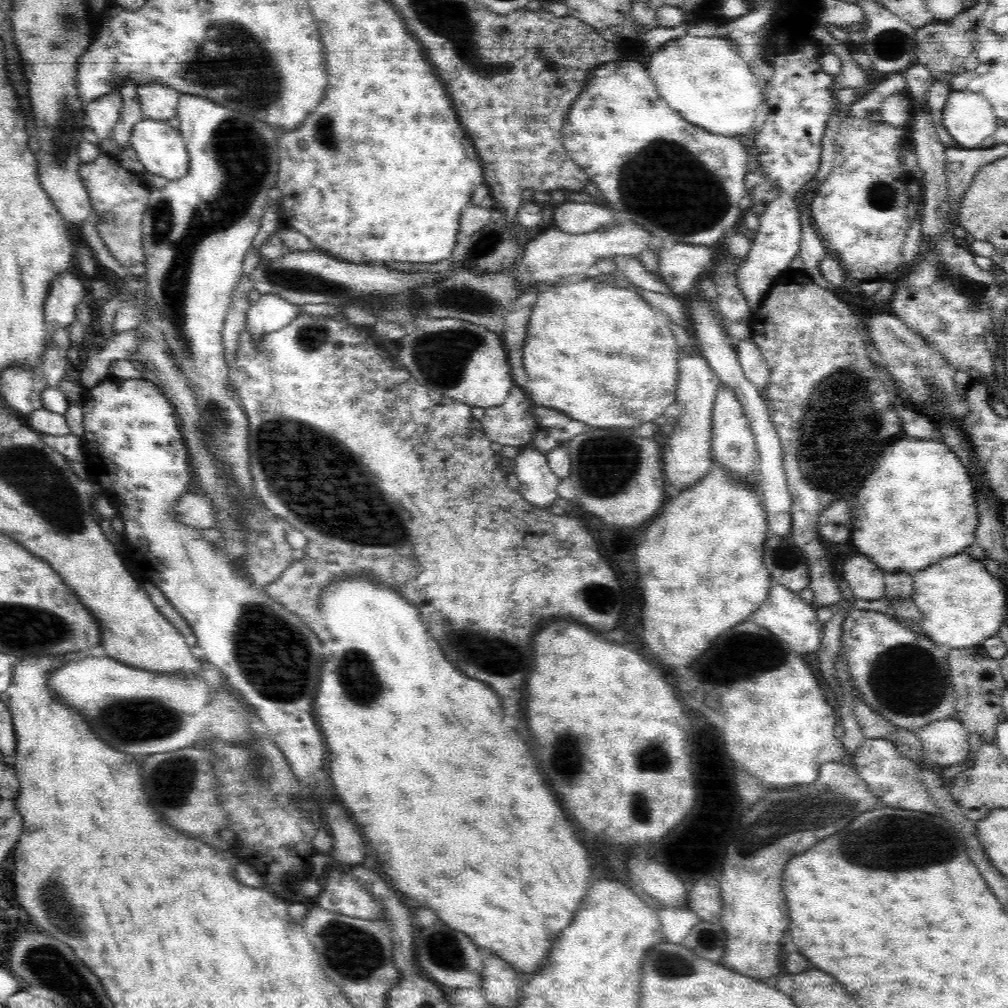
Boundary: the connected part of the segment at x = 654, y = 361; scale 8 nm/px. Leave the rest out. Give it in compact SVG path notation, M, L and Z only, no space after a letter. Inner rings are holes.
M589 274L578 276L574 283L547 286L538 292L532 306L522 350L524 368L530 381L522 388L527 401L559 410L572 420L596 428L632 428L652 422L676 400L678 347L669 323L668 317L660 314L632 287L621 288L607 281L599 282Z

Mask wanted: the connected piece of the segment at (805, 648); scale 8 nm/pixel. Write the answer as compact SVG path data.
M777 583L770 588L766 602L754 614L749 615L747 620L783 638L799 655L817 651L822 642L824 622L817 618L815 606L808 604L798 592L792 592Z

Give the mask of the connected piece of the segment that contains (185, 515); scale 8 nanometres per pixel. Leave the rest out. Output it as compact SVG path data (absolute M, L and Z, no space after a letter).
M184 494L180 504L176 504L177 522L192 528L210 528L214 526L213 506L206 496L198 494Z

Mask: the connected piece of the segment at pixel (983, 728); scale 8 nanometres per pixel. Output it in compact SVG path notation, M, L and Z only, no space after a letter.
M982 644L968 648L952 648L948 653L949 682L956 697L955 719L960 721L970 732L979 734L983 742L995 742L996 727L1002 714L1001 692L1007 682L1001 673L999 659L988 658Z

